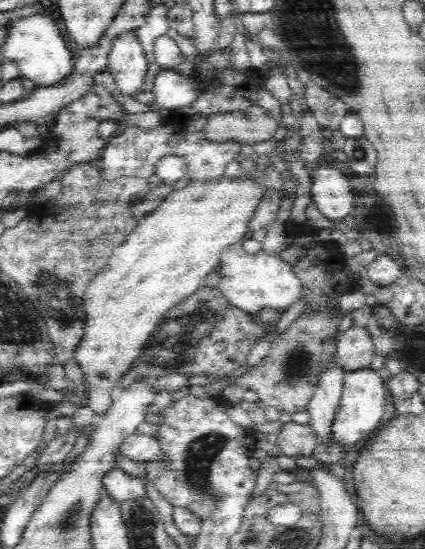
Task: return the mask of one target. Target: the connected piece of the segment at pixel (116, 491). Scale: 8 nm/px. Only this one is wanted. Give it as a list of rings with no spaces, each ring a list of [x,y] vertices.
[[[114,468],[102,478],[102,492],[108,493],[116,503],[147,497],[146,487],[139,477],[126,474],[120,468]]]

